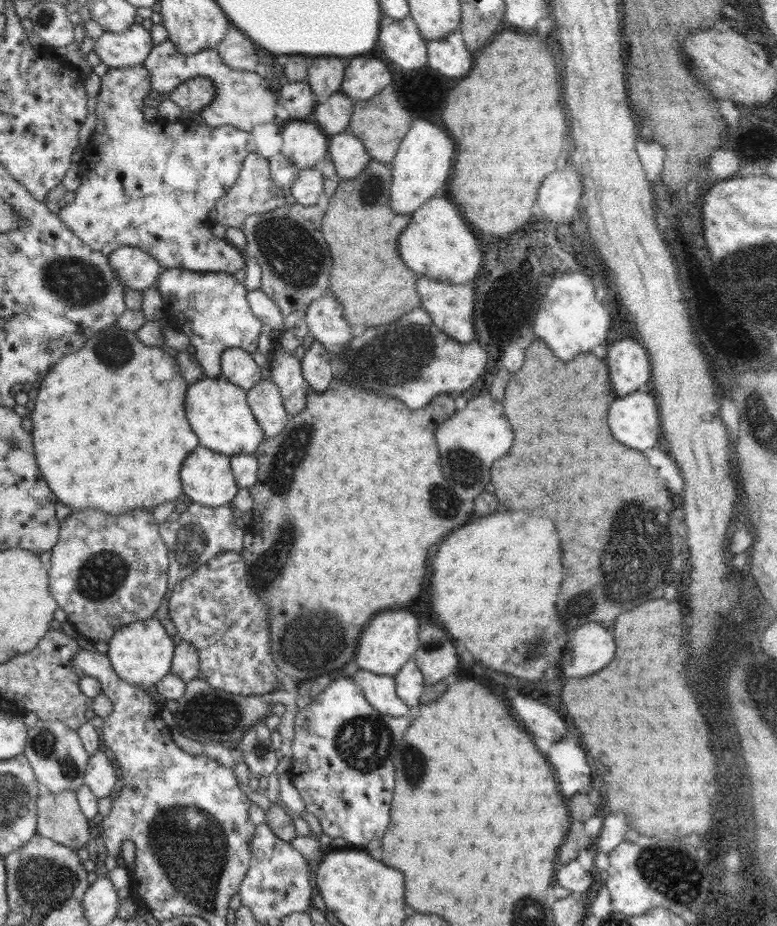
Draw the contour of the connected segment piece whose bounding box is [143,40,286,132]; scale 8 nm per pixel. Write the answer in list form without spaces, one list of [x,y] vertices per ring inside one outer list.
[[[163,41],[154,45],[151,53],[143,62],[150,75],[151,88],[156,92],[170,92],[184,81],[197,76],[205,76],[213,80],[217,91],[216,102],[212,102],[202,110],[202,119],[209,127],[221,127],[226,124],[239,128],[244,132],[251,132],[256,124],[268,124],[275,120],[274,108],[278,106],[277,90],[285,82],[282,77],[260,77],[255,72],[238,71],[223,63],[217,48],[202,49],[196,54],[184,55],[176,51],[176,45],[172,41]]]

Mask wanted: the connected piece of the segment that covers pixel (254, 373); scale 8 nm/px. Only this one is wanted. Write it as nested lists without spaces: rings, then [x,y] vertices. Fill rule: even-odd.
[[[236,347],[222,352],[221,375],[228,382],[249,391],[255,384],[265,379],[266,370],[256,365],[251,353]]]

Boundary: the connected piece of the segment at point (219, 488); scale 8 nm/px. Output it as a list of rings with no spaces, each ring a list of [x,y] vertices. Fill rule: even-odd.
[[[204,446],[194,448],[192,454],[186,456],[182,468],[180,468],[183,494],[192,502],[202,504],[210,508],[229,505],[238,493],[238,486],[231,470],[230,457],[212,452]]]

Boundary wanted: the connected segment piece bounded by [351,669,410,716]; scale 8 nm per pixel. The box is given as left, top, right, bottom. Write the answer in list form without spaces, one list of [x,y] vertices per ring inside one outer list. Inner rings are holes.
[[[362,669],[351,679],[362,689],[366,700],[384,716],[408,716],[410,708],[397,695],[394,677]]]

